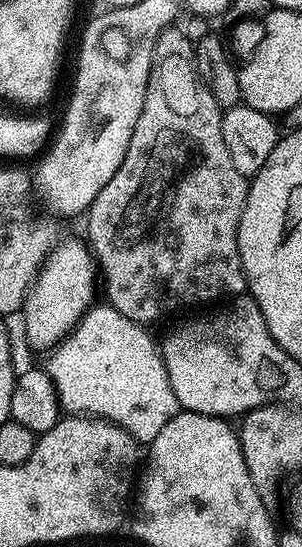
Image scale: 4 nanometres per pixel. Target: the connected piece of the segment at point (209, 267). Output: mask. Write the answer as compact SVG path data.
M167 27L158 36L154 48L154 62L150 68L148 87L144 95L144 107L140 111L140 119L136 119L136 131L132 131L132 143L128 143L128 151L124 155L124 163L120 163L120 171L108 179L104 191L96 195L88 212L85 214L86 234L85 240L94 255L94 263L100 274L100 285L106 288L105 300L120 315L139 323L158 321L165 313L173 309L190 309L193 305L206 305L209 301L218 301L221 297L233 299L247 292L246 272L242 269L242 260L238 250L238 228L240 215L244 211L248 178L240 175L236 167L232 167L232 155L228 155L228 147L224 147L224 131L222 130L222 114L224 110L218 106L216 99L212 99L212 91L198 78L198 64L194 58L193 40L189 41L178 27Z

